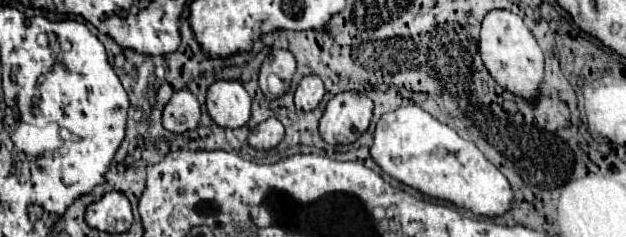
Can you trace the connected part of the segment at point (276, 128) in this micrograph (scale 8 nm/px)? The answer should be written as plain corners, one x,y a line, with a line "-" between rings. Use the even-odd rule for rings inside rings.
269,118
251,130
247,142
255,150
271,150
283,140
283,134
285,134
283,124
277,118

